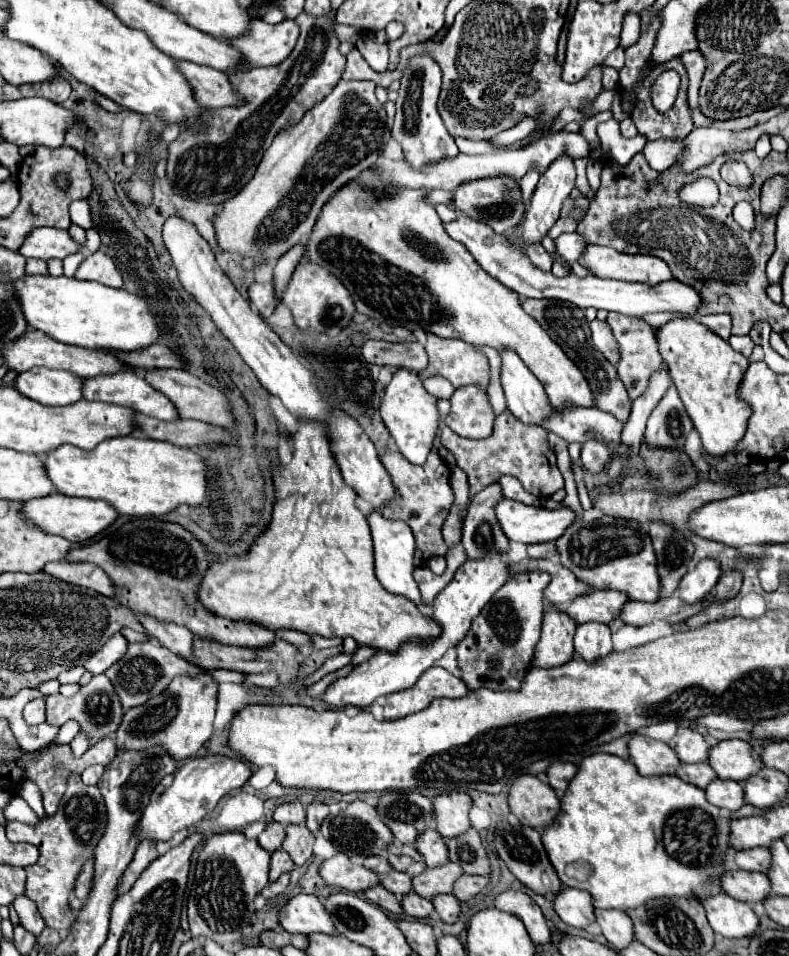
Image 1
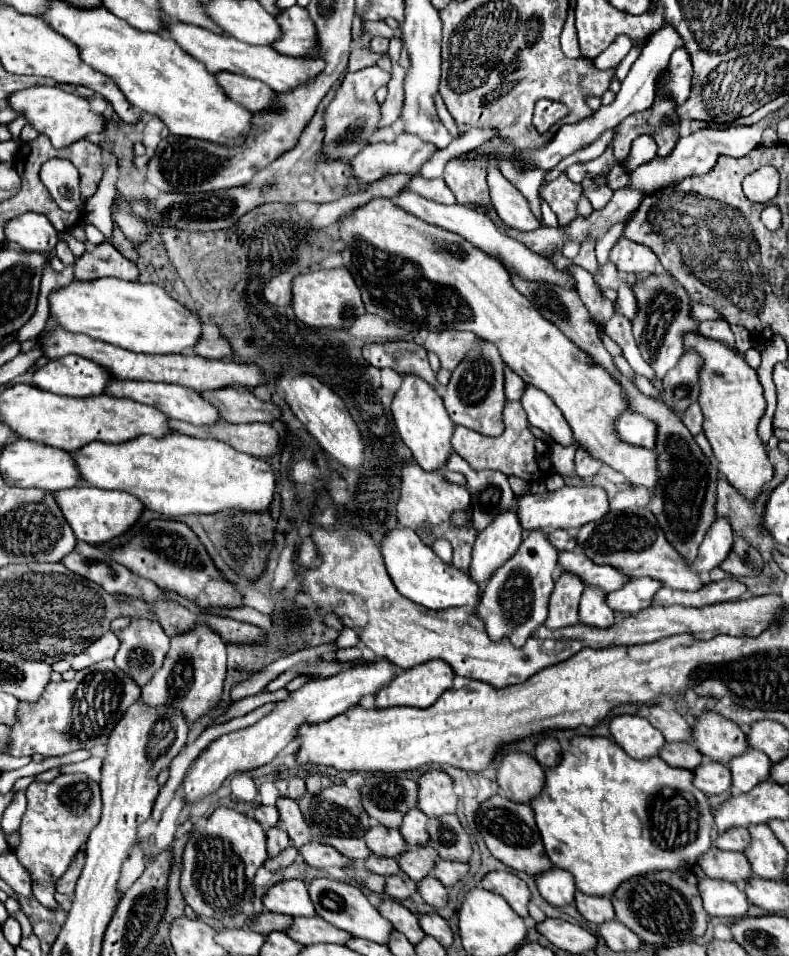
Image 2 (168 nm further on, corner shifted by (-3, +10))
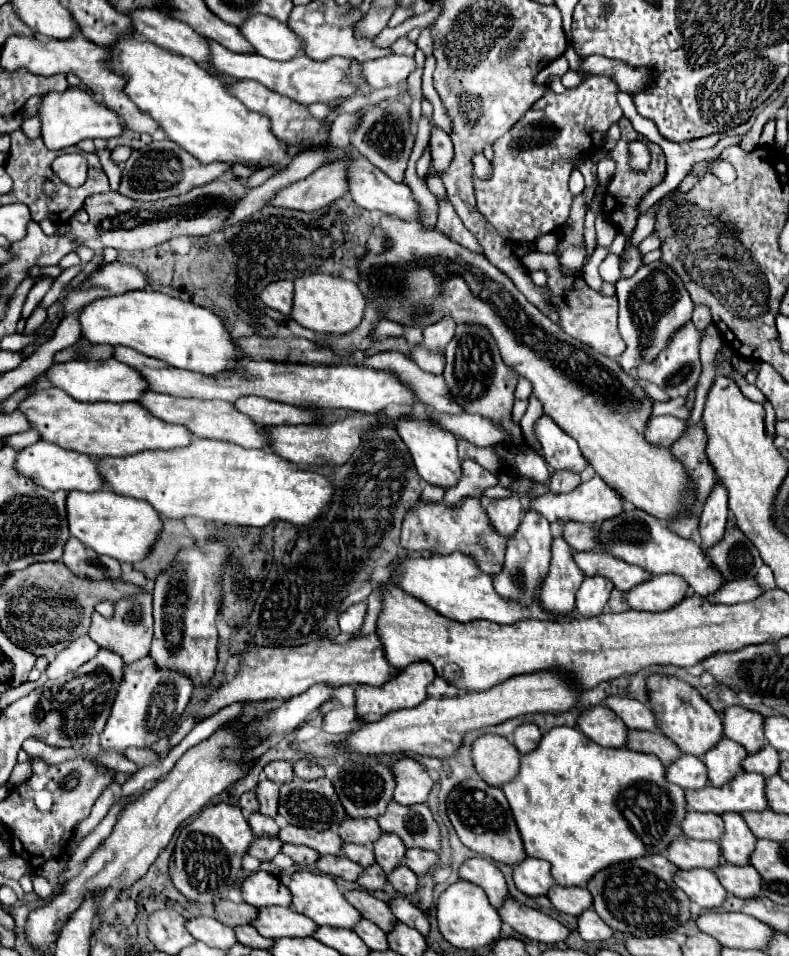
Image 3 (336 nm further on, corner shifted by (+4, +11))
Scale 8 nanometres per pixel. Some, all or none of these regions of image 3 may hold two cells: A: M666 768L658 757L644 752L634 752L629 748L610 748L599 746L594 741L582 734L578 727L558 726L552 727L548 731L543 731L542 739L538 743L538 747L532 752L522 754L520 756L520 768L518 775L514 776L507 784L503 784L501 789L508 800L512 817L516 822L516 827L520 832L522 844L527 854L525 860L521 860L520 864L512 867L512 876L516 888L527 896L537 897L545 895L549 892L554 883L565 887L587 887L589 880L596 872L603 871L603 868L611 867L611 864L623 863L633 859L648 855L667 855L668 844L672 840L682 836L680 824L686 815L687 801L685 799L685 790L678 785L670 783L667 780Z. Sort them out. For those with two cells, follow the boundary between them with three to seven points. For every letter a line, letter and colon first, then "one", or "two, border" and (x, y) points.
A: two, border (527, 857), (539, 857), (545, 860), (550, 866), (549, 872), (555, 882)

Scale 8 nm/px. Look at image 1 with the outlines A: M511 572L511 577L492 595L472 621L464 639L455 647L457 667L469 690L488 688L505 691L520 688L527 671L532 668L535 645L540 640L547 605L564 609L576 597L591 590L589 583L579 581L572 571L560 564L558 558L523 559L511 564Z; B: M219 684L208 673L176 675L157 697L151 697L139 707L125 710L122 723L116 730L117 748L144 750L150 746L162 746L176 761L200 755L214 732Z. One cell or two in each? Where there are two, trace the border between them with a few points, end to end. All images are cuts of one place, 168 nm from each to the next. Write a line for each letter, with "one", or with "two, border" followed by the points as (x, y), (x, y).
A: two, border (512, 573), (535, 568), (544, 570), (550, 577), (543, 591), (546, 605)
B: one

